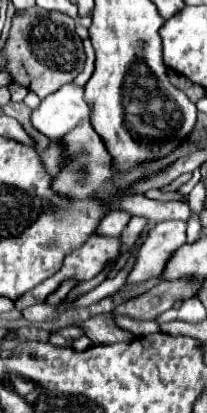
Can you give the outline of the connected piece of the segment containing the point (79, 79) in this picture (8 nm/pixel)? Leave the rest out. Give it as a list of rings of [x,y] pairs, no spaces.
[[[84,40],[84,48],[86,48],[86,66],[84,66],[84,70],[82,70],[82,74],[78,74],[76,76],[76,80],[74,80],[74,84],[86,84],[88,80],[90,80],[90,76],[92,76],[92,72],[94,72],[94,50],[92,50],[92,44],[90,44],[90,40]]]

